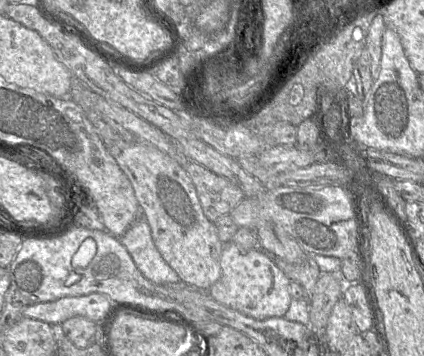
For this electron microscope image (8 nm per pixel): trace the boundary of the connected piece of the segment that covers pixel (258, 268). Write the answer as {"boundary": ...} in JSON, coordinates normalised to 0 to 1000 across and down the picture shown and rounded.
{"boundary":[[[550,680],[528,683],[519,722],[521,775],[491,815],[517,851],[604,896],[667,890],[689,834],[684,784],[618,699],[578,699]]]}

